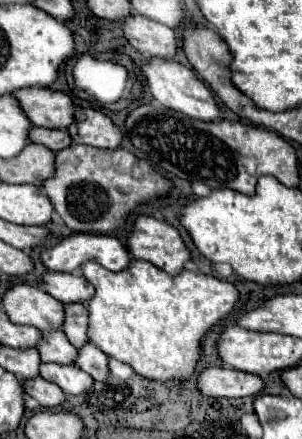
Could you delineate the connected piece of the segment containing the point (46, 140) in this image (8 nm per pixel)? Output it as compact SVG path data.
M36 126L30 128L28 140L46 146L52 152L58 152L58 150L62 150L62 148L66 148L66 146L72 144L70 134L66 130L50 130L50 128L36 128Z

